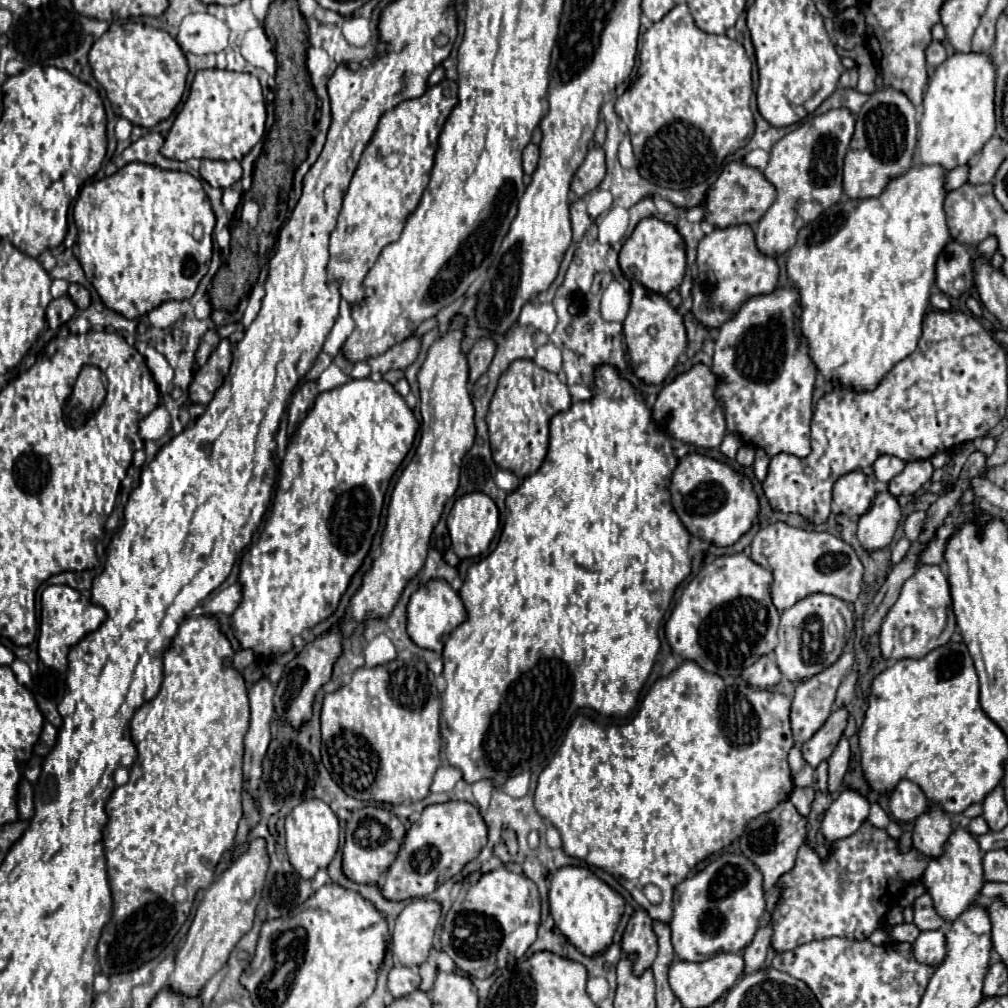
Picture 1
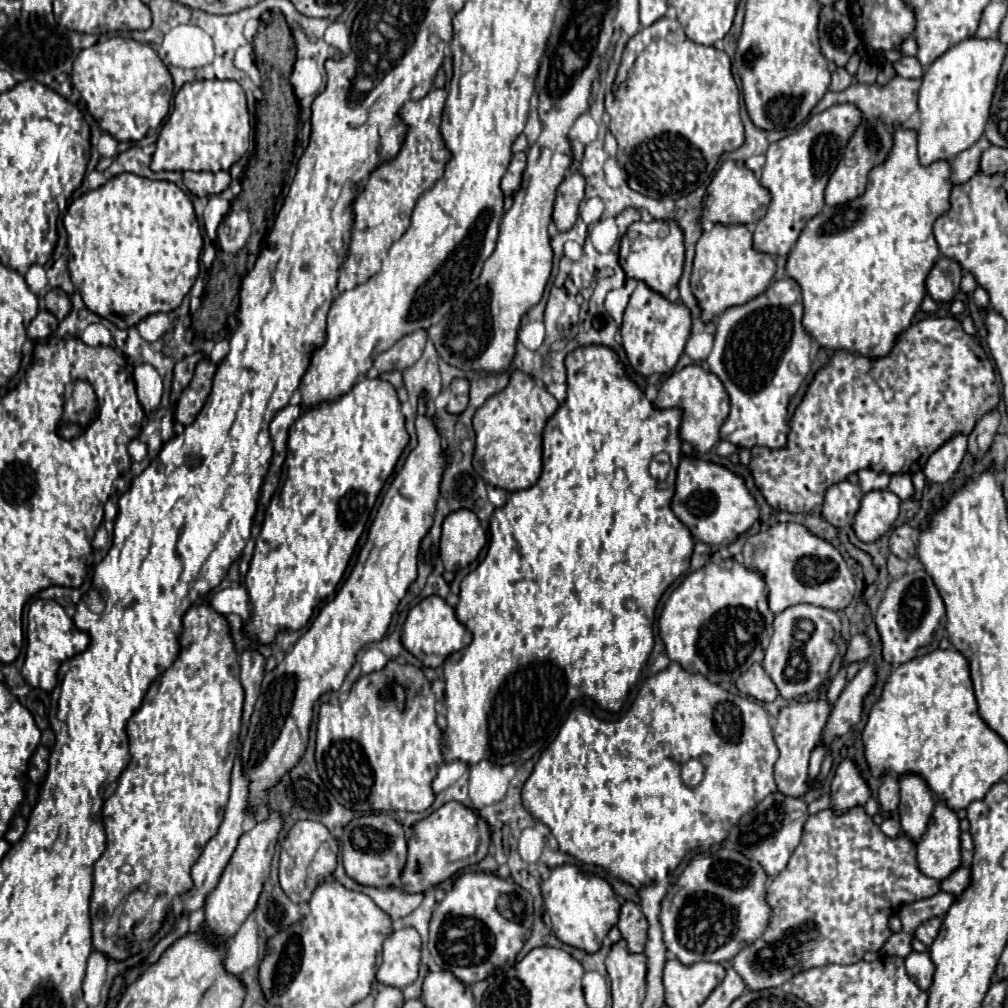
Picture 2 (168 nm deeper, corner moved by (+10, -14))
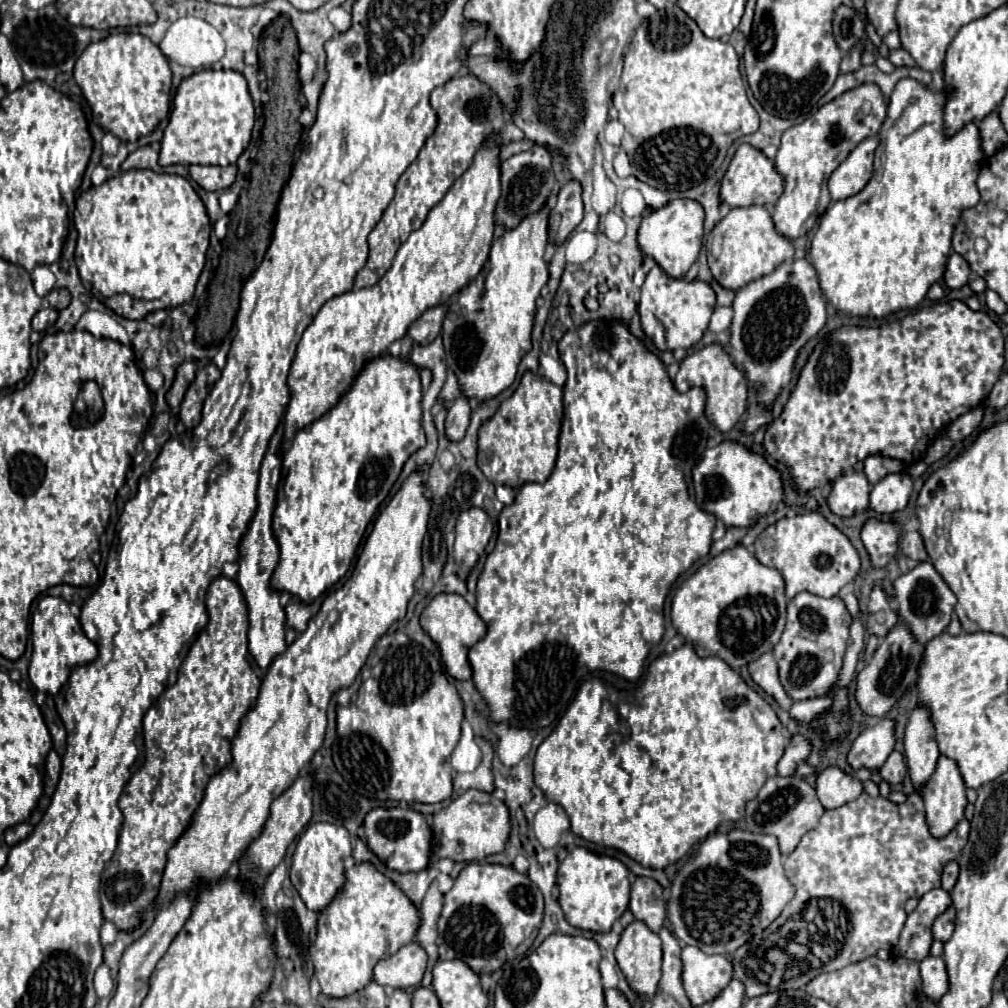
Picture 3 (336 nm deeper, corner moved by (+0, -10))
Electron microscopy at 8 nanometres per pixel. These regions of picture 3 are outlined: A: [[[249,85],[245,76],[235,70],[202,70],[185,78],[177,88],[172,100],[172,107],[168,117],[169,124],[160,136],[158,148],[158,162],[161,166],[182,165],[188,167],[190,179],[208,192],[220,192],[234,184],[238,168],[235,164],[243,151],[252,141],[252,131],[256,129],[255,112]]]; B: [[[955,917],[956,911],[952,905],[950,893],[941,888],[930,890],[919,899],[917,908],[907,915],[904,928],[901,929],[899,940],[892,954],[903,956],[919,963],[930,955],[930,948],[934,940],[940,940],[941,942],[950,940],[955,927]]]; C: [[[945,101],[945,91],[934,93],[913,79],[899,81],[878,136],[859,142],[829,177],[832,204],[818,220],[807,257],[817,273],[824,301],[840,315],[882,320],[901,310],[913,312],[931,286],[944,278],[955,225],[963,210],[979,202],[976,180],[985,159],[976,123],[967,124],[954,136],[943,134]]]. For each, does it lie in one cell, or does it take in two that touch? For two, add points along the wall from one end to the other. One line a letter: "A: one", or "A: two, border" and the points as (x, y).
A: two, border (234, 164), (229, 163), (226, 166), (192, 164), (187, 166)
B: two, border (951, 904), (931, 924), (931, 935), (934, 939)
C: two, border (878, 136), (879, 143), (874, 152), (873, 171), (867, 183), (853, 195), (832, 201)

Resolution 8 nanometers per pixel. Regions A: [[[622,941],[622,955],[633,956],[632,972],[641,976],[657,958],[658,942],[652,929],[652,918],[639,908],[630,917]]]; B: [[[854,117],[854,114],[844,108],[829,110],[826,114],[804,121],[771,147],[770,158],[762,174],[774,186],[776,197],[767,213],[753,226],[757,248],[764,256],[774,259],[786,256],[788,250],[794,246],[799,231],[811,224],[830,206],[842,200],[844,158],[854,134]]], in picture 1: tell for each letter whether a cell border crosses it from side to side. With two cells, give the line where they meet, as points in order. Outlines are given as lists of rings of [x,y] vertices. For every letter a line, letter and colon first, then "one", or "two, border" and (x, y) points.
A: one
B: one

